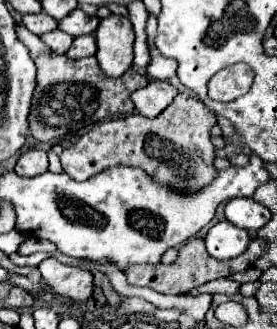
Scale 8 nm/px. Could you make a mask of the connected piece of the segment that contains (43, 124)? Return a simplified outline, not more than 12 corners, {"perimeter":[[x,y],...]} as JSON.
{"perimeter":[[16,22],[36,64],[28,126],[52,142],[134,112],[130,94],[148,84],[120,78],[94,56],[54,54]]}

